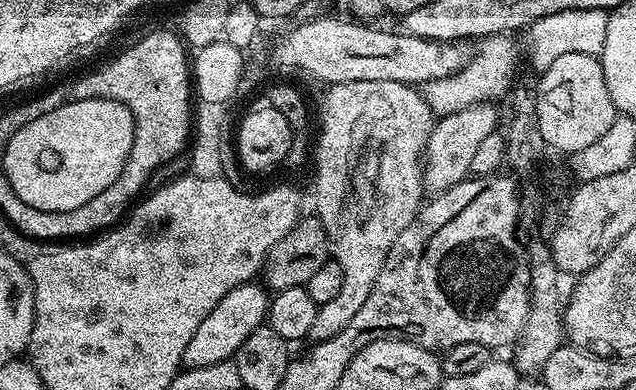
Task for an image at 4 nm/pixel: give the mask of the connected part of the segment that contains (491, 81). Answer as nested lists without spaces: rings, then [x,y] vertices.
[[[506,35],[481,38],[477,42],[478,50],[477,47],[473,50],[470,62],[459,73],[426,82],[424,96],[431,111],[436,115],[445,115],[460,111],[464,107],[479,105],[481,101],[498,99],[494,97],[505,98],[515,84],[514,72],[518,69],[518,49],[510,40]]]

